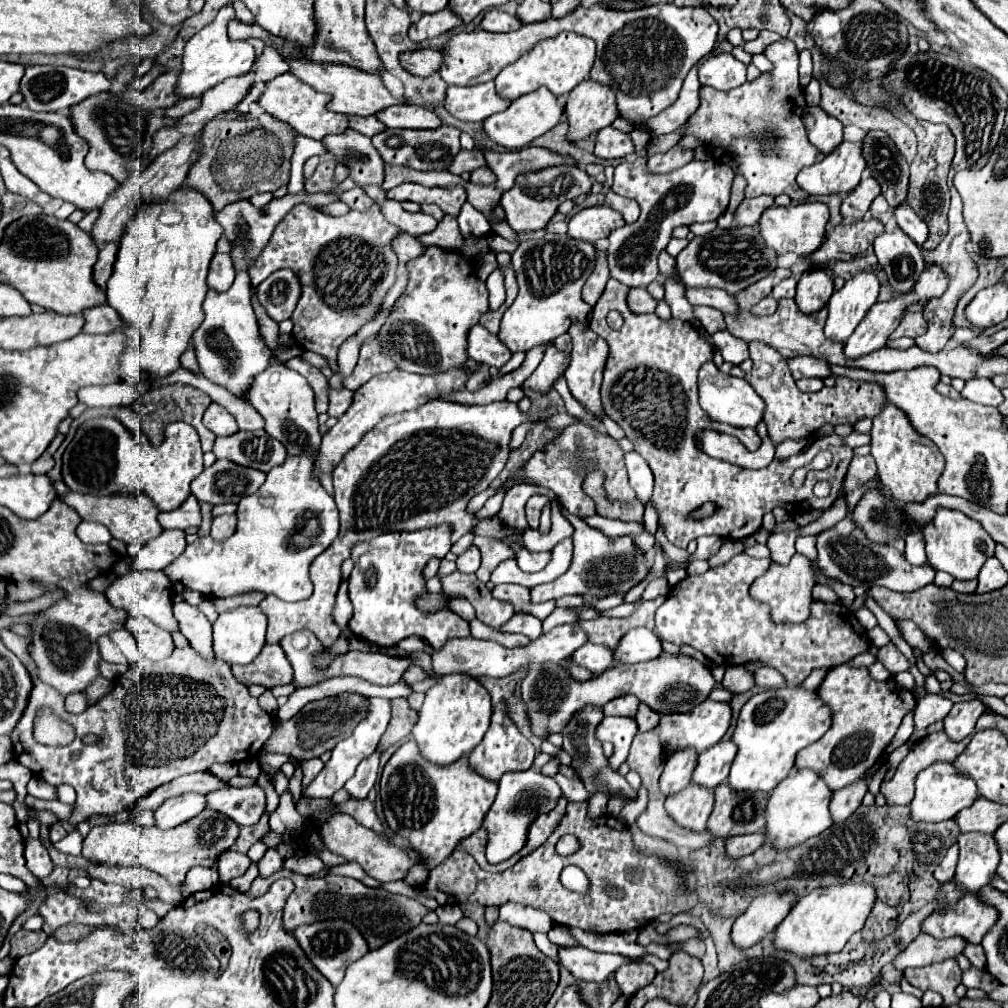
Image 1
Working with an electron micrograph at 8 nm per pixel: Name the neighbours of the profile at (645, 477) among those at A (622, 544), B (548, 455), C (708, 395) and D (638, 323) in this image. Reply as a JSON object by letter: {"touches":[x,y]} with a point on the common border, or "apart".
{"A":"apart","B":{"touches":[627,476]},"C":"apart","D":{"touches":[651,472]}}

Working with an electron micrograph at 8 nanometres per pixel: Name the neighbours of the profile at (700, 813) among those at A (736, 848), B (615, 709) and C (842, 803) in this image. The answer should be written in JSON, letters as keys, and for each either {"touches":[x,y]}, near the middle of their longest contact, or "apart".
{"A":"apart","B":"apart","C":"apart"}

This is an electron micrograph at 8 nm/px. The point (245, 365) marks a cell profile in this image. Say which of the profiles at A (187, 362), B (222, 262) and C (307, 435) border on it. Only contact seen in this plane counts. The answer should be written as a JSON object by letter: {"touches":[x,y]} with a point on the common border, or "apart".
{"A":{"touches":[195,356]},"B":{"touches":[224,290]},"C":{"touches":[262,371]}}

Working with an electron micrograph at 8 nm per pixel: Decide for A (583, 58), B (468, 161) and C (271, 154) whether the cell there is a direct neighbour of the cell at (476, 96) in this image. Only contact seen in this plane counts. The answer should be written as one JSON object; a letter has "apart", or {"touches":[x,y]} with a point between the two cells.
{"A":{"touches":[498,94]},"B":"apart","C":"apart"}

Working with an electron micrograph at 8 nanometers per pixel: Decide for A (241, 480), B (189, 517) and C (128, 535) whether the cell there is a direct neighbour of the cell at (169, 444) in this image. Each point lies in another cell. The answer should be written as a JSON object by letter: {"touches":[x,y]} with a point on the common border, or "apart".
{"A":{"touches":[194,479]},"B":{"touches":[177,507]},"C":{"touches":[118,495]}}

